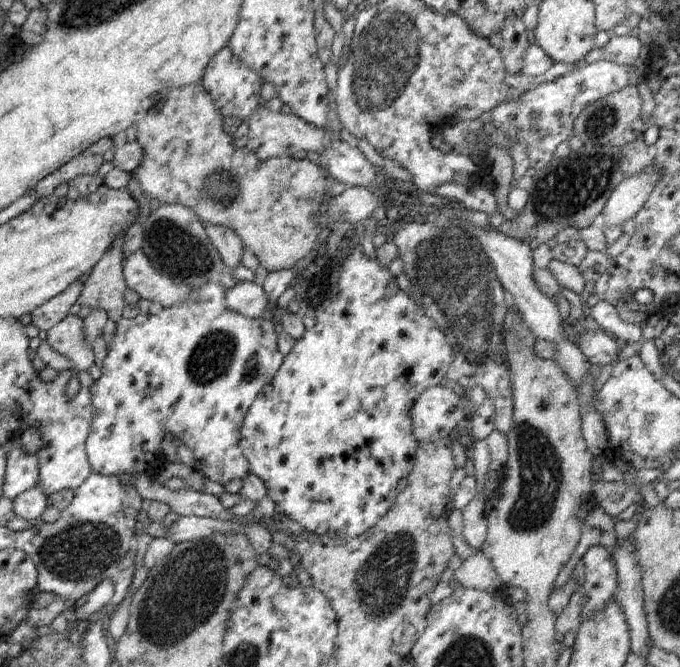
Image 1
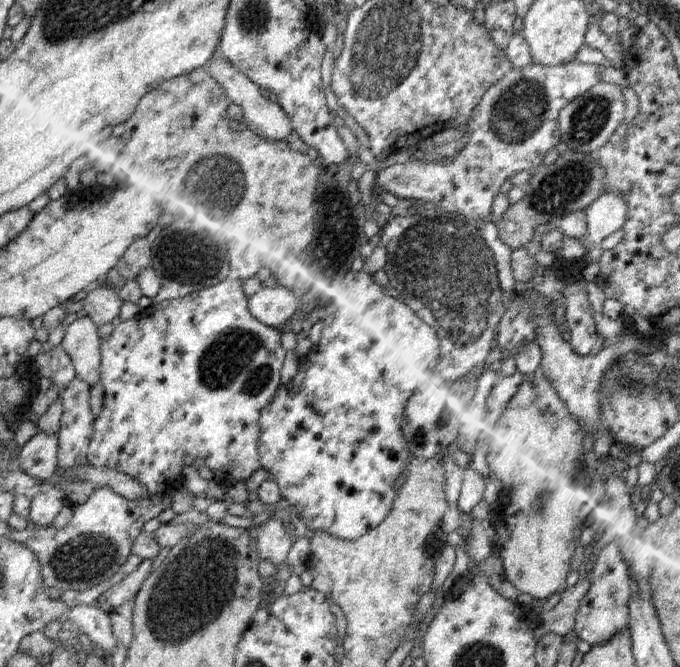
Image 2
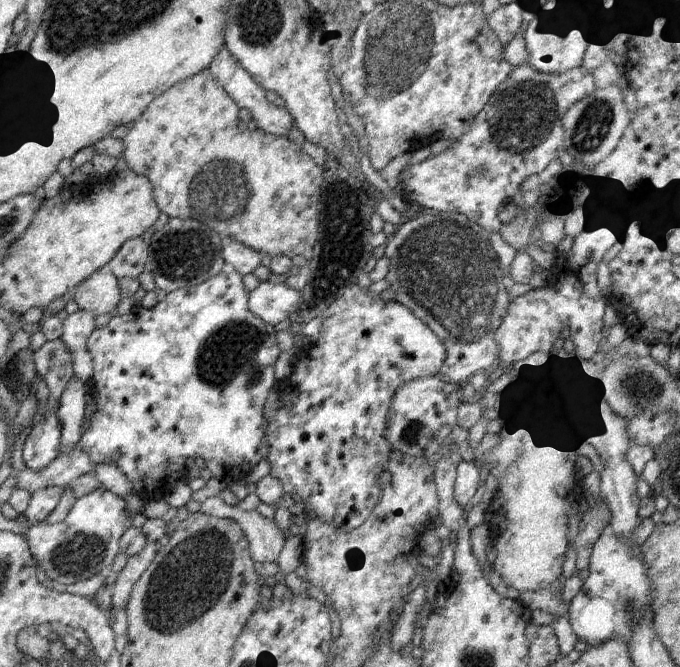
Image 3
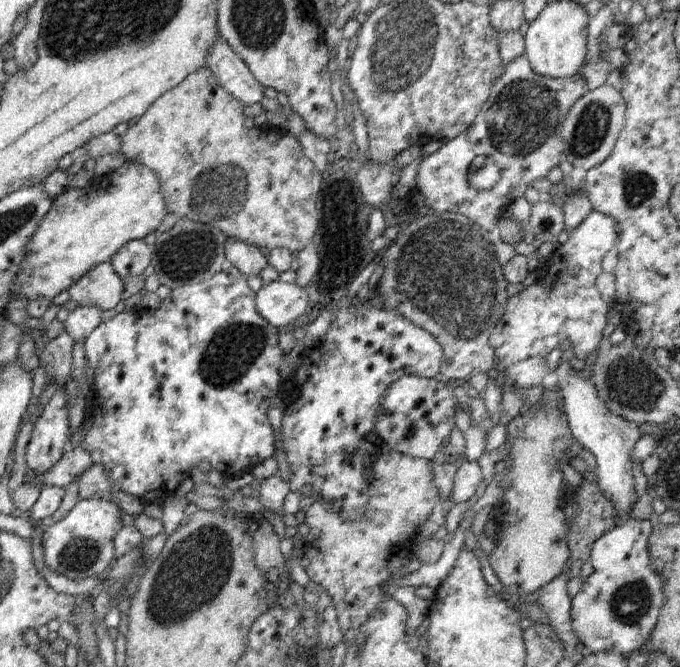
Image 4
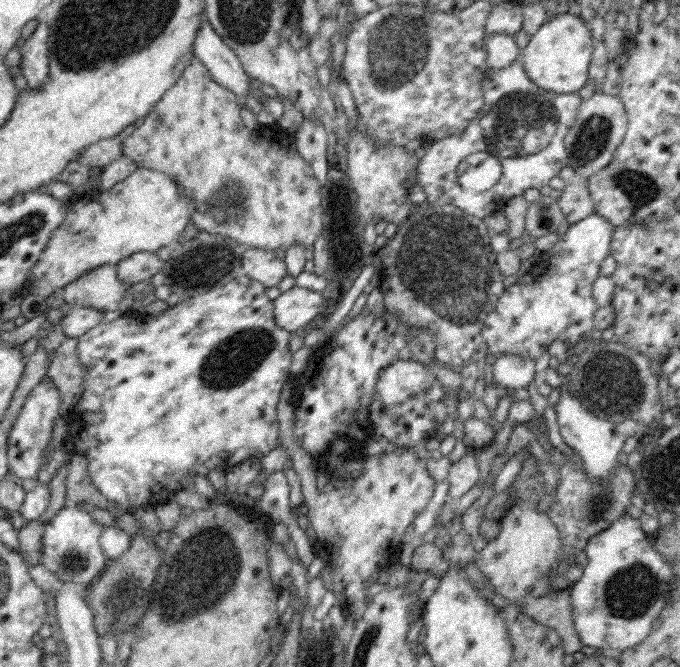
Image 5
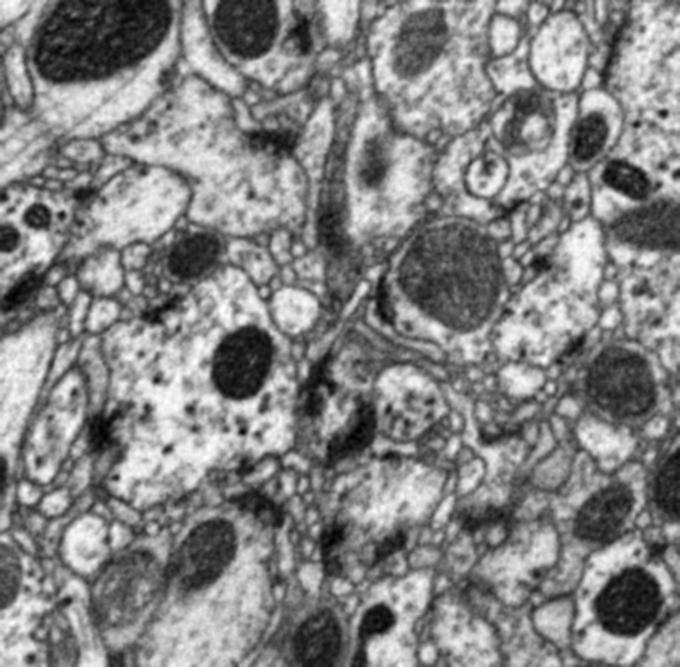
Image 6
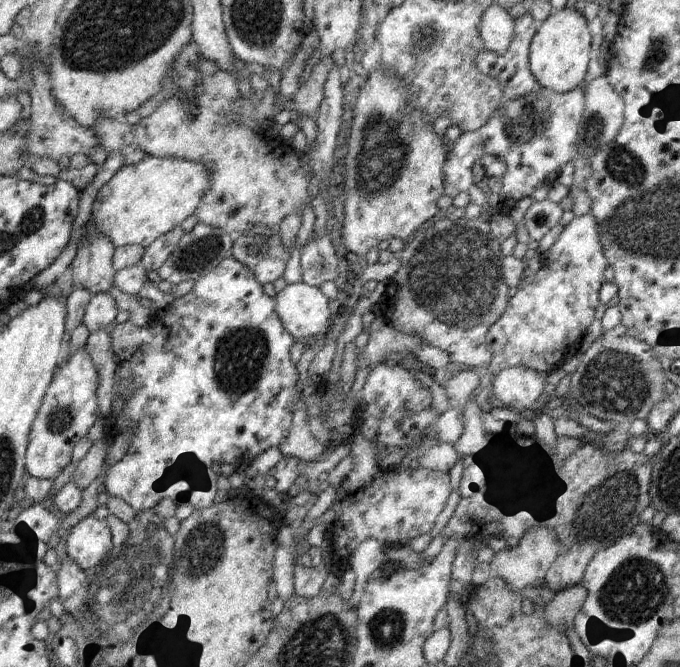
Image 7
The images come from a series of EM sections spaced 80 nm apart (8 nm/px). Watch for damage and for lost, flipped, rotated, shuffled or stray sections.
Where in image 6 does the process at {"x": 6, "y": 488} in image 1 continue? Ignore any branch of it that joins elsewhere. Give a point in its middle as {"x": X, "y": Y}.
{"x": 47, "y": 445}

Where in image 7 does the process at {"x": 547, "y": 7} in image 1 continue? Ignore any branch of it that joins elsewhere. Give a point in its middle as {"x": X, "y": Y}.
{"x": 559, "y": 57}

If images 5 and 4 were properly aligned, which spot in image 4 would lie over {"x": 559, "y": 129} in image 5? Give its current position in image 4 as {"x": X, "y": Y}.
{"x": 559, "y": 122}

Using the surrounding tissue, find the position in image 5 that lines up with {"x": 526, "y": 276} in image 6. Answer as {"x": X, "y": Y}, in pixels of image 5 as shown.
{"x": 521, "y": 268}

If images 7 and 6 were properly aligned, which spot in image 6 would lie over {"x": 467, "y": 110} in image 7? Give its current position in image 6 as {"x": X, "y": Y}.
{"x": 469, "y": 112}

